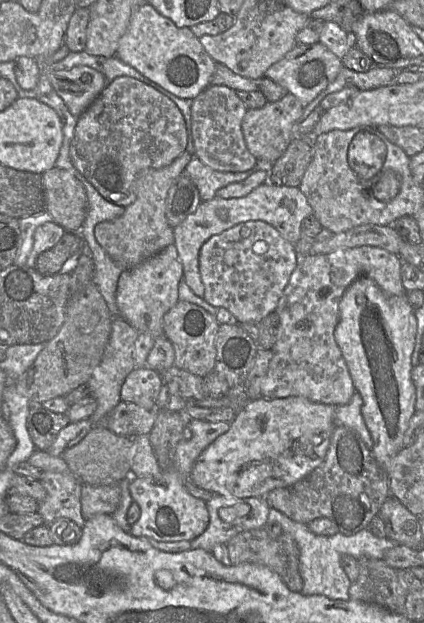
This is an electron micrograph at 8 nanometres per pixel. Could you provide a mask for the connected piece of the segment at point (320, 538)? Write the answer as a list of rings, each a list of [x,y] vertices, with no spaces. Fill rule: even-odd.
[[[270,508],[267,522],[278,523],[283,532],[291,535],[296,541],[300,550],[300,574],[303,579],[303,588],[300,592],[304,595],[324,595],[334,600],[350,600],[351,582],[342,567],[342,556],[350,555],[356,560],[362,556],[383,559],[385,552],[397,545],[388,537],[376,537],[368,528],[351,536],[340,532],[332,536],[317,535],[307,524],[296,522],[274,508]]]

